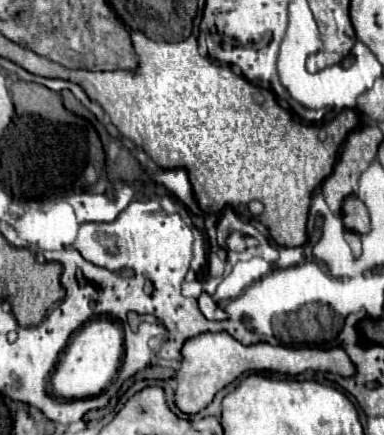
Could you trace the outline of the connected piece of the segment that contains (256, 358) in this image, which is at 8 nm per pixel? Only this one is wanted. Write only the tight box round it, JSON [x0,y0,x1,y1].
[177,332,355,414]

